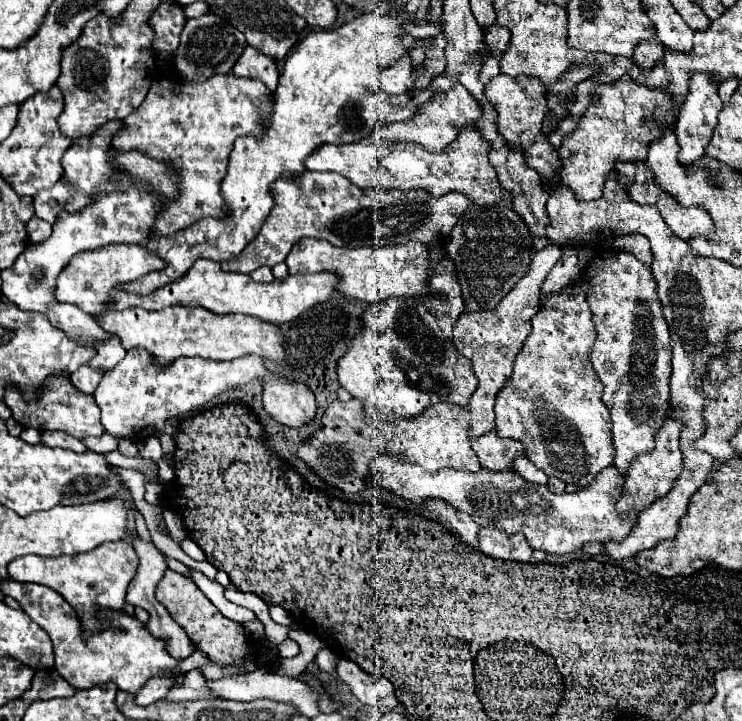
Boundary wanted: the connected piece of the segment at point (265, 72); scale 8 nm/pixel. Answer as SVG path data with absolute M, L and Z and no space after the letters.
M246 46L242 56L238 58L238 62L234 64L232 72L236 76L244 76L244 78L256 78L260 82L264 82L264 86L268 90L276 90L278 84L278 66L274 64L272 58L260 54L258 50L254 50L252 46Z

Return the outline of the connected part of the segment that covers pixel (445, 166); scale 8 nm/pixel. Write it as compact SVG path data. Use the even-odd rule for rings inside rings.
M466 130L458 132L458 138L448 144L448 148L440 154L432 154L418 144L390 144L376 134L346 146L318 146L314 154L310 154L304 162L306 170L318 172L336 172L348 178L358 188L372 190L416 190L422 188L432 196L444 196L446 192L462 192L474 204L488 206L498 200L510 200L510 194L500 186L496 178L496 170L488 162L488 142L476 132Z

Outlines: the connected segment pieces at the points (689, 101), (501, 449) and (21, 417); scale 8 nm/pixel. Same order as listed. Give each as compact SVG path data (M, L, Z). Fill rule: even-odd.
M694 76L694 80L690 80L690 92L686 96L686 100L680 106L680 114L678 114L678 122L676 122L676 138L678 138L678 162L682 166L690 166L694 164L698 158L704 156L704 150L710 142L714 124L718 120L718 112L722 110L722 100L718 96L718 84L710 84L710 76Z
M488 432L472 442L474 452L480 458L482 468L486 470L512 470L512 462L518 456L524 456L522 444L510 438L498 438L496 432Z
M62 376L60 380L58 378L50 378L46 388L40 392L40 396L30 404L30 402L24 402L22 394L18 392L18 388L6 388L6 406L12 410L12 418L22 426L22 428L36 428L40 431L53 431L62 430L74 438L86 438L86 436L102 436L104 434L104 428L100 424L100 412L98 412L98 406L94 402L94 396L84 396L80 394L78 390L74 390L74 386L70 384L70 378Z

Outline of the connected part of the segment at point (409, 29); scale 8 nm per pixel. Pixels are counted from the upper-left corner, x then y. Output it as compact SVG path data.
M411 22L404 24L406 33L412 35L415 39L424 39L434 37L441 33L439 24L415 25Z

